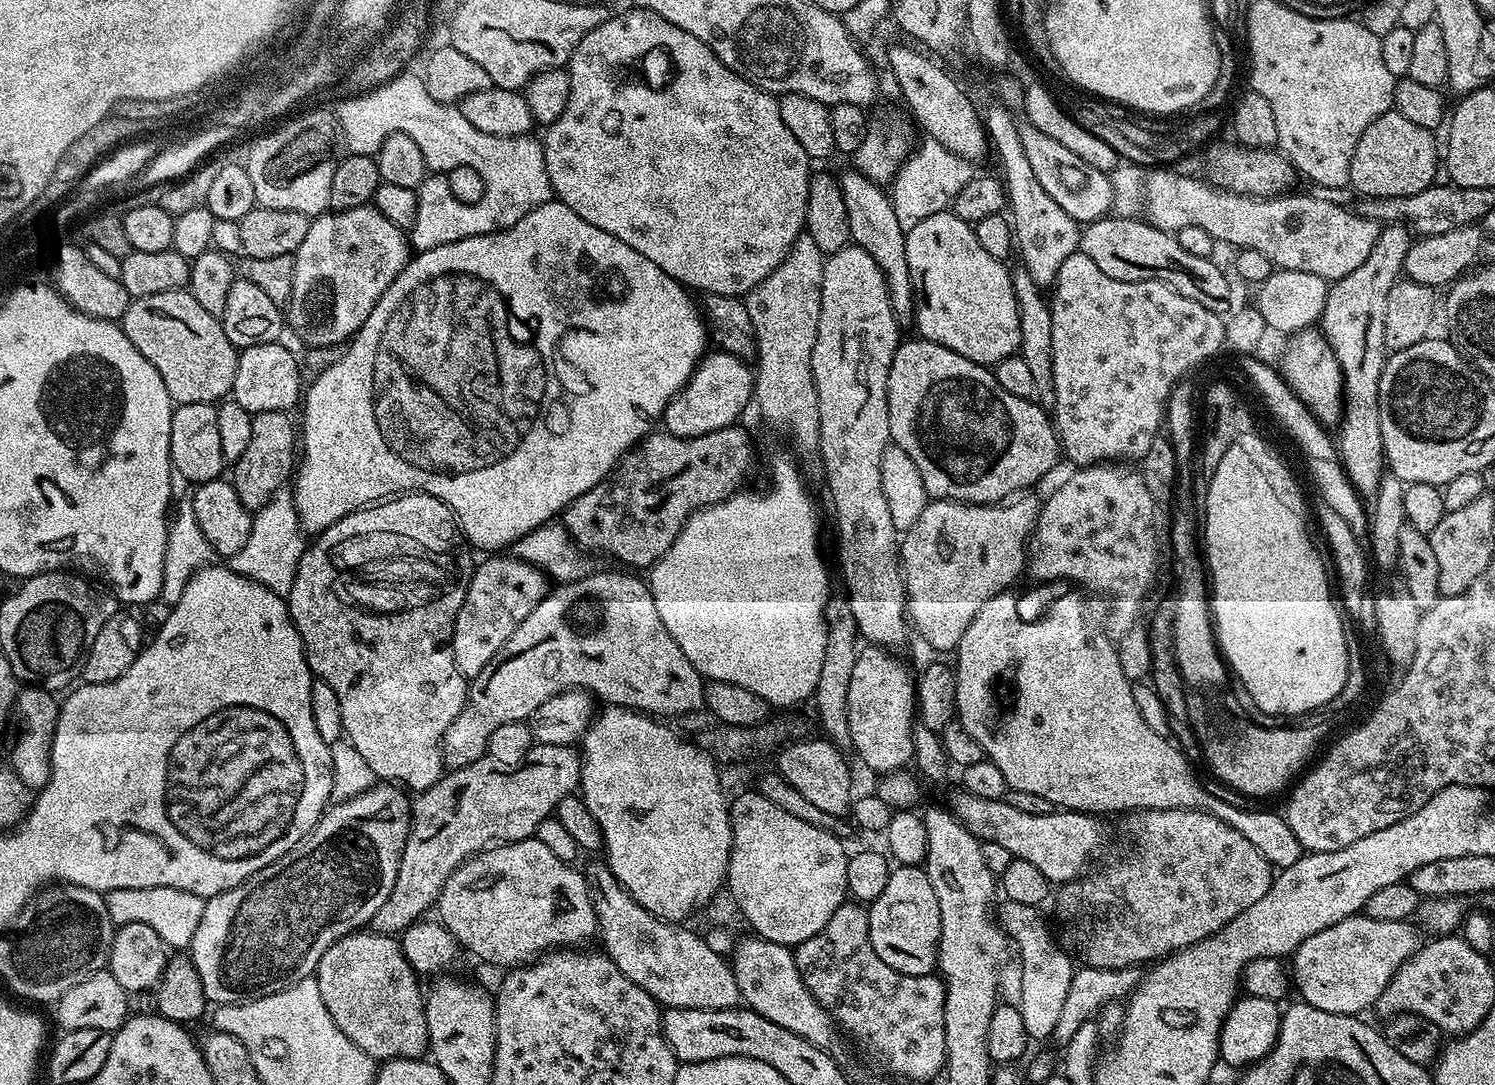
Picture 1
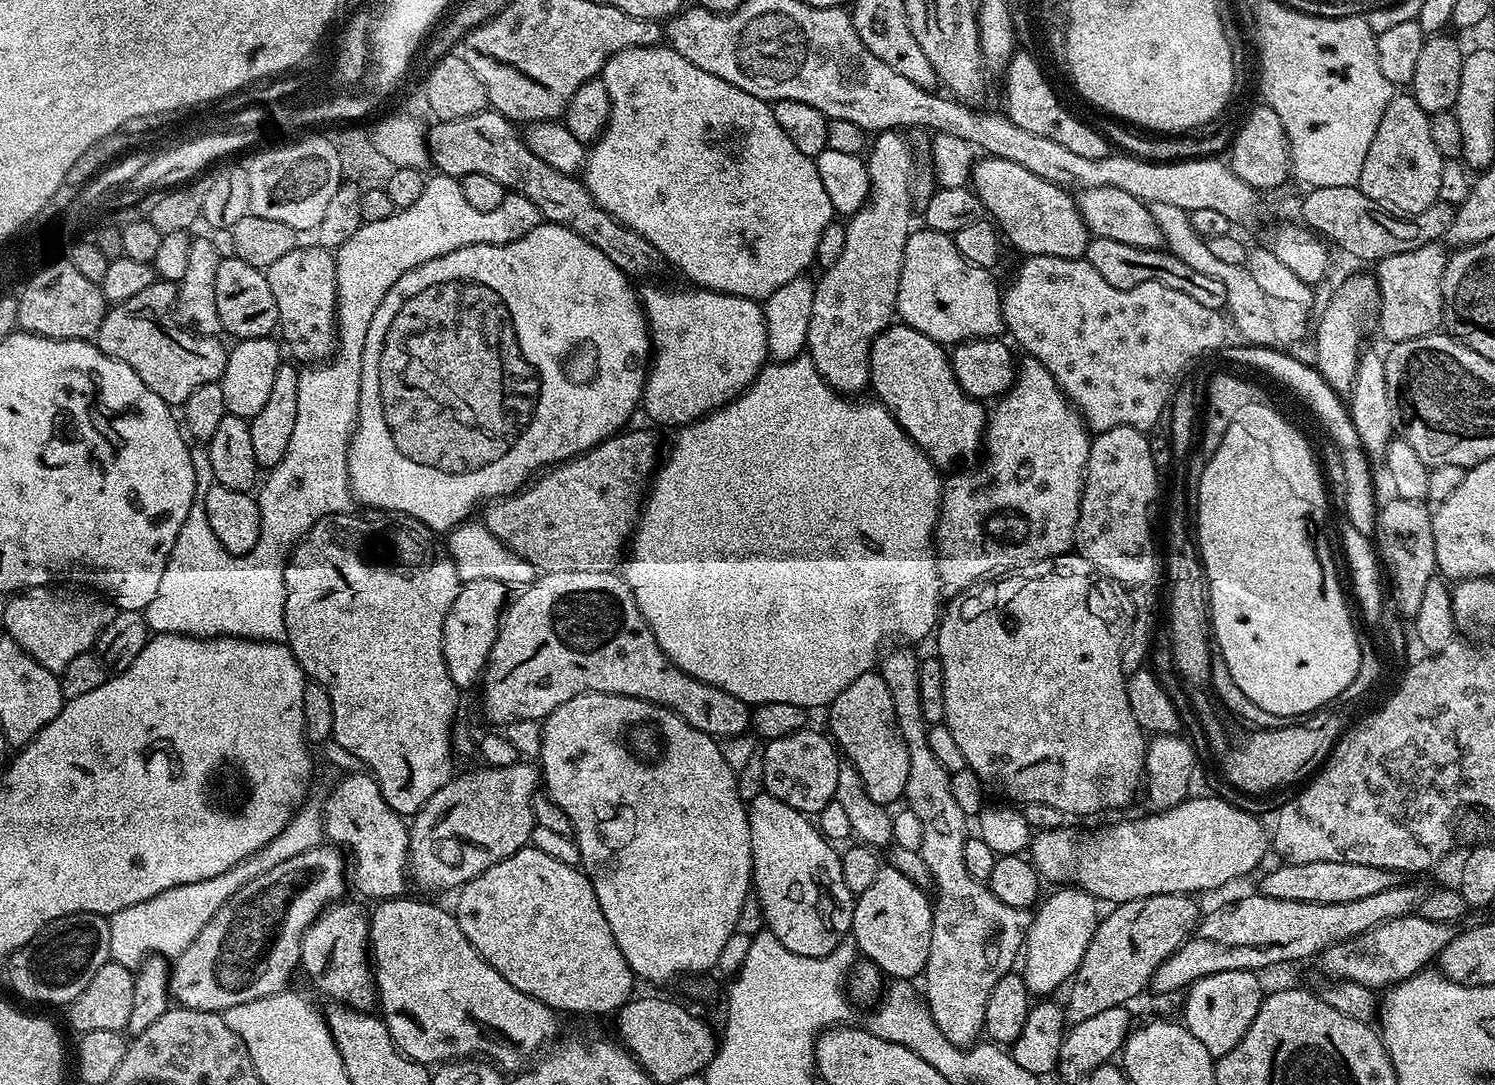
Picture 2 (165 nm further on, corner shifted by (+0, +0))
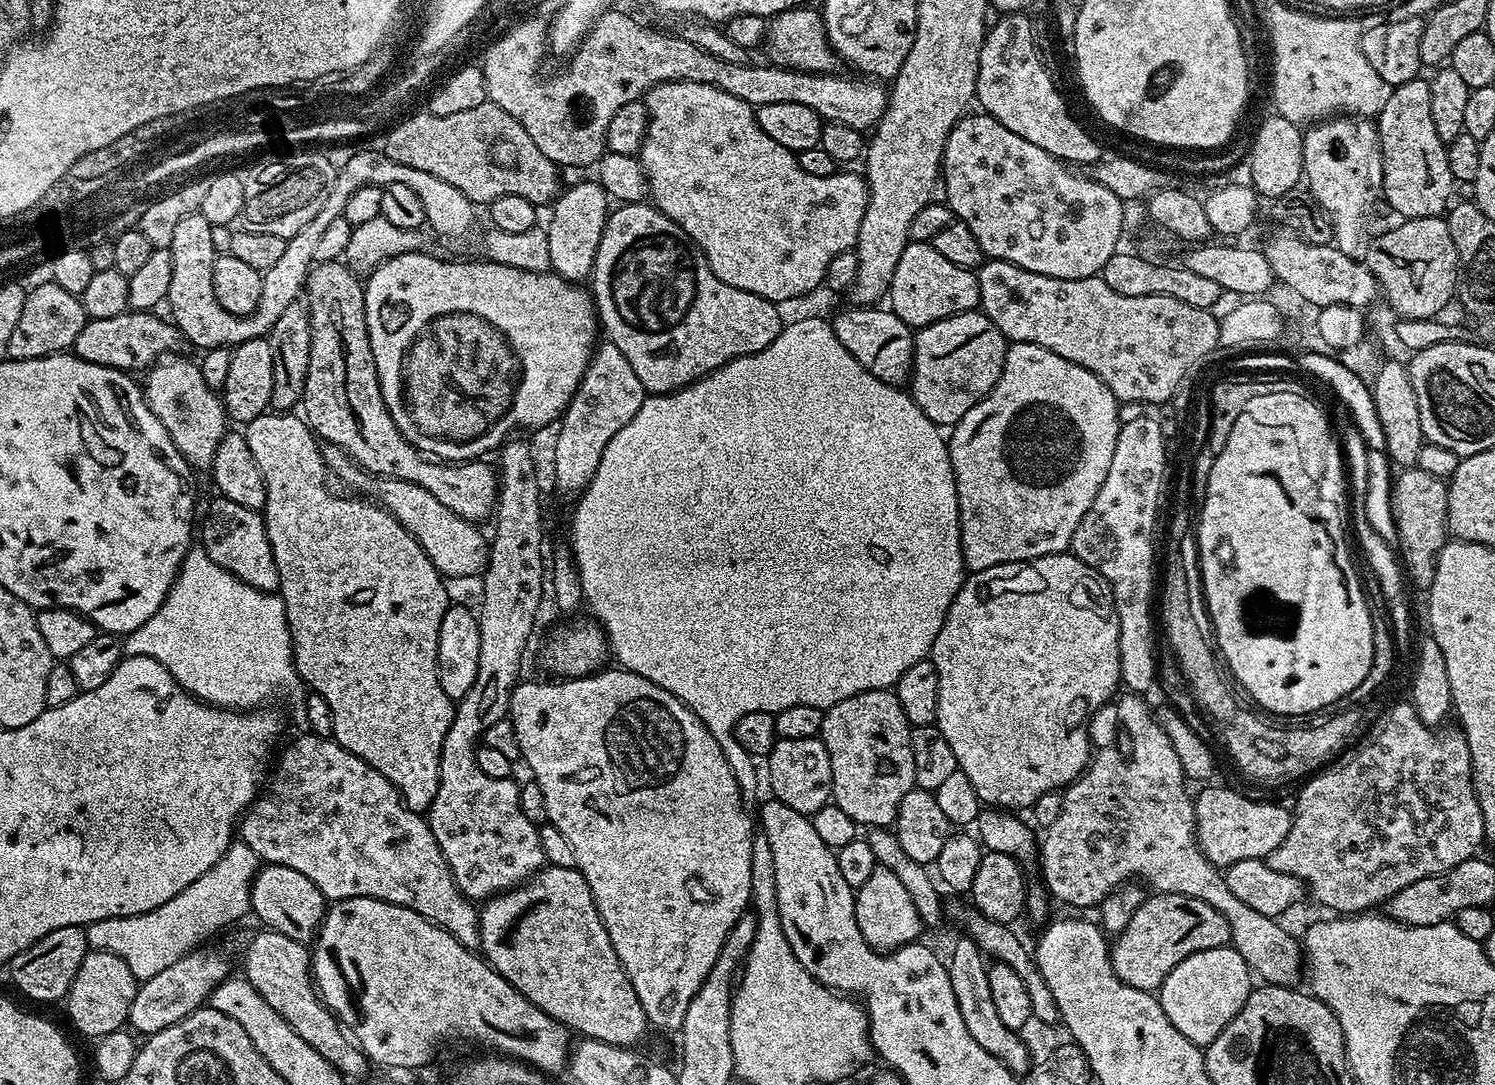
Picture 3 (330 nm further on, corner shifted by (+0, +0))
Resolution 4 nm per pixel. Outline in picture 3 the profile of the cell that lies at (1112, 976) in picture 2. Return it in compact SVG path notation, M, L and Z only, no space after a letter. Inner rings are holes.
M1158 892L1145 898L1134 910L1126 930L1115 933L1110 944L1114 974L1126 986L1134 986L1134 990L1155 993L1178 962L1202 950L1225 947L1231 938L1226 918L1214 906L1186 894Z

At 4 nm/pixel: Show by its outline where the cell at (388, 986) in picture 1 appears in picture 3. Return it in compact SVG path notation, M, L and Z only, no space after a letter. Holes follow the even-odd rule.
M264 864L252 879L251 915L261 920L265 929L286 934L286 938L294 938L308 942L320 930L324 920L326 901L322 890L306 878L306 874L298 874L298 870L290 870L290 866L281 864Z

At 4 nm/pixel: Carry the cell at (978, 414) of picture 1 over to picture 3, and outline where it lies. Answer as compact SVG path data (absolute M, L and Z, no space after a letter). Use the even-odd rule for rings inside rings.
M851 307L844 308L836 317L831 317L830 323L838 342L842 342L842 346L846 346L846 350L850 350L850 354L854 354L861 366L874 374L874 378L887 384L907 385L912 375L912 355L916 345L914 329L887 307Z

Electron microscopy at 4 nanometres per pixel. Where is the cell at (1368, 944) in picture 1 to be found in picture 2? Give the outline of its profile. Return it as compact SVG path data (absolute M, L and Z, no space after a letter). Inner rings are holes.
M1419 914L1403 916L1379 924L1344 943L1335 944L1321 953L1320 962L1326 976L1331 979L1352 981L1373 990L1384 990L1423 971L1431 958L1433 961L1459 931L1455 923L1438 923Z

